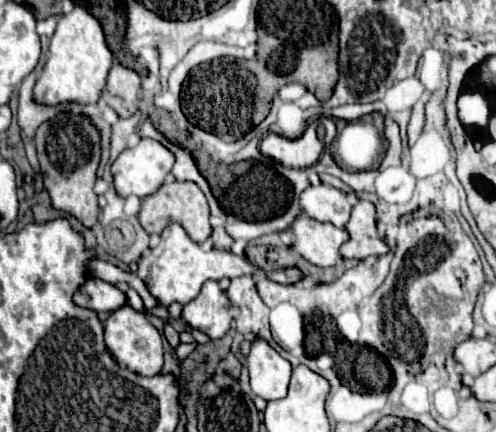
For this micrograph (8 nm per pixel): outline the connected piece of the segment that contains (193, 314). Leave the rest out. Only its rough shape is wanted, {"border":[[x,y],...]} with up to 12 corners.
{"border":[[207,281],[181,319],[221,339],[231,303],[217,281]]}

